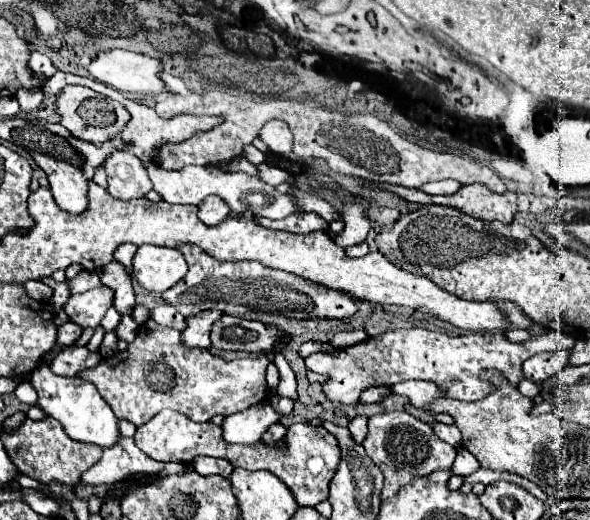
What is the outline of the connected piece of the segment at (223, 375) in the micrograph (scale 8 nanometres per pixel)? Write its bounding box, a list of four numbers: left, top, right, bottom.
[80,319,268,425]

